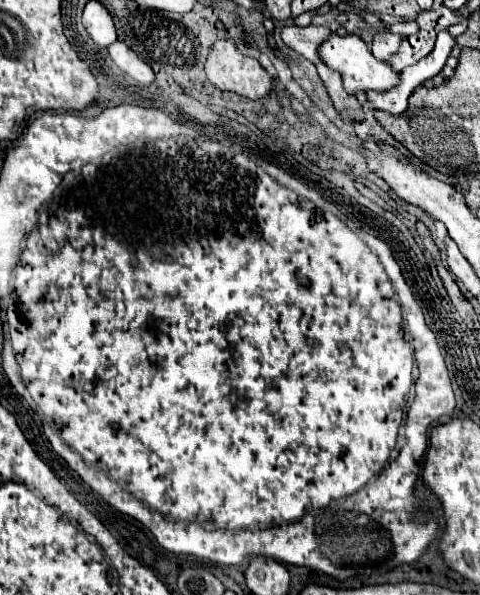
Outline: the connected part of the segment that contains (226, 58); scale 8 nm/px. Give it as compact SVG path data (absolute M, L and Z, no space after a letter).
M219 39L209 49L207 61L205 61L205 75L211 85L215 85L221 91L231 91L247 99L263 99L273 89L273 77L261 67L261 63L249 55L243 55L233 39Z

